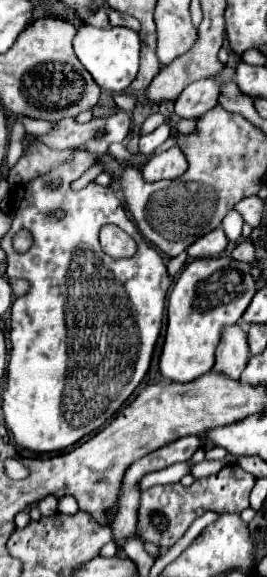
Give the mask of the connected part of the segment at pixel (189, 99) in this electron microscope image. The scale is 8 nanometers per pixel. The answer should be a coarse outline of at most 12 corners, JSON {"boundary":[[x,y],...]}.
{"boundary":[[226,67],[218,79],[188,85],[174,103],[180,119],[200,119],[218,105],[220,81]]}

